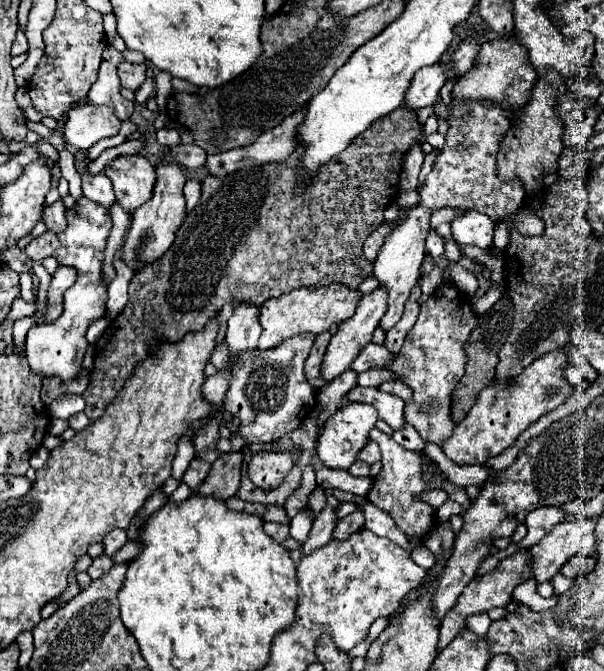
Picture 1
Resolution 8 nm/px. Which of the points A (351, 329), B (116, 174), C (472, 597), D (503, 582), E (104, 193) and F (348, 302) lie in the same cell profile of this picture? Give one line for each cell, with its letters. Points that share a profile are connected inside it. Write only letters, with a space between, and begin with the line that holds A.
A
B
C D
E
F

